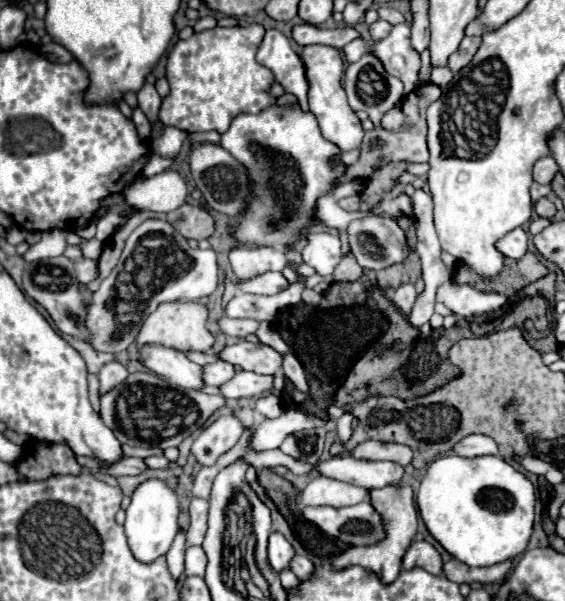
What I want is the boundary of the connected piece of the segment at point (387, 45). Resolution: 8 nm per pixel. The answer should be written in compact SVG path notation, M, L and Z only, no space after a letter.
M394 25L390 35L380 43L372 43L372 53L382 59L386 71L404 83L404 95L408 95L418 81L420 55L410 45L410 25Z

